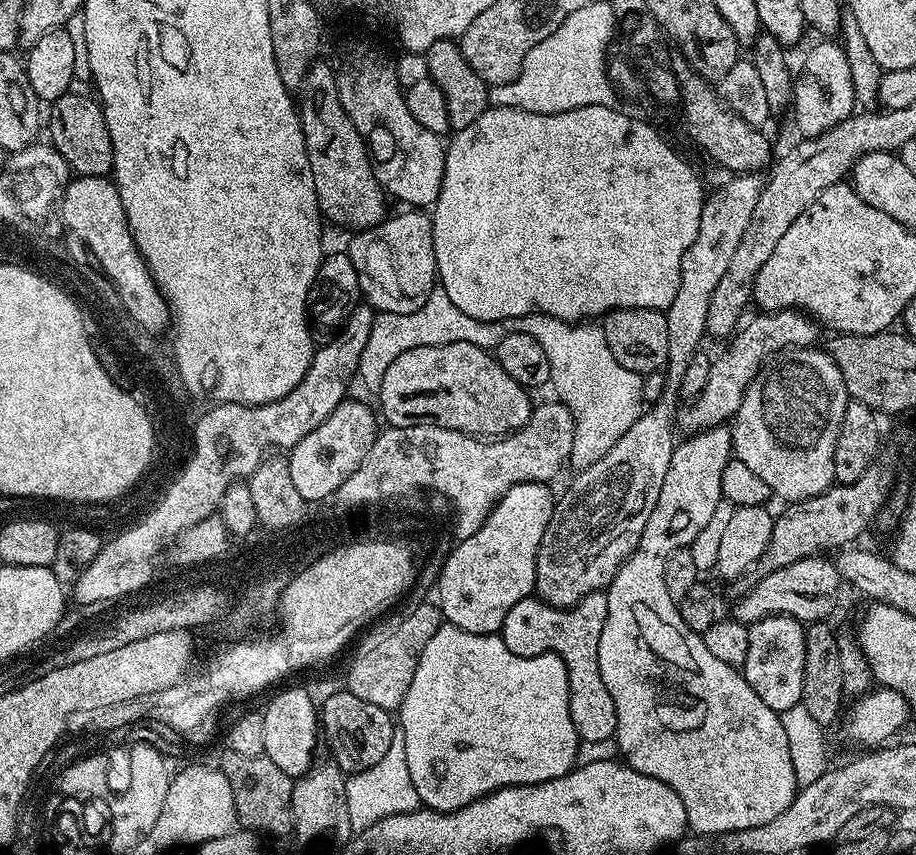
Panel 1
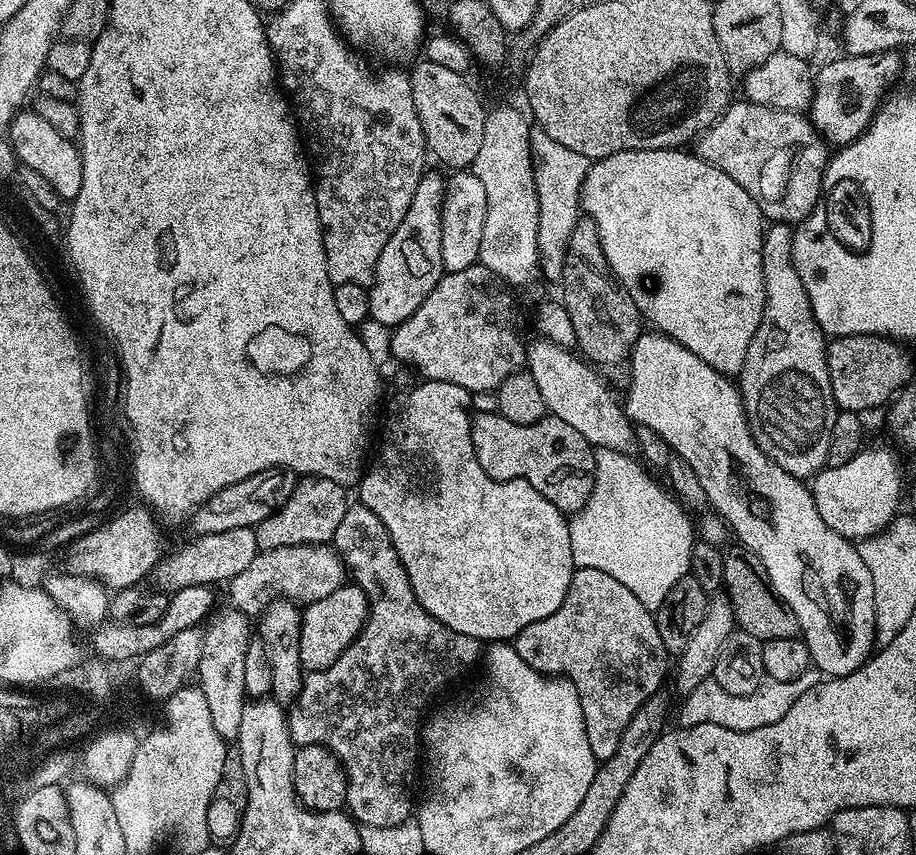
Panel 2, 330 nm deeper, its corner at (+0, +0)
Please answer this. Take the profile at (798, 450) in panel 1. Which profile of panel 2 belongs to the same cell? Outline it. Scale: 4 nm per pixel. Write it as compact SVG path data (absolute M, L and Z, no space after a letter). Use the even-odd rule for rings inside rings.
M772 222L765 227L762 246L766 290L764 317L750 342L744 366L738 373L738 387L744 399L744 412L748 415L748 425L756 439L756 447L763 450L775 464L782 466L782 470L801 478L811 478L828 464L830 434L838 409L830 386L826 337L814 318L806 286L802 286L802 278L798 276L792 261L793 231L793 225L783 222Z

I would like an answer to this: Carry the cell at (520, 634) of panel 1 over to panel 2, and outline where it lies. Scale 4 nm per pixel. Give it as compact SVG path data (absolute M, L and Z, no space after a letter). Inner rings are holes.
M577 568L572 574L570 590L566 590L566 598L562 598L562 606L558 606L550 618L530 622L526 630L516 635L514 647L526 666L534 666L534 670L545 674L555 674L574 685L586 722L586 738L590 738L590 750L594 750L600 762L614 758L622 734L626 734L626 728L630 726L630 718L634 718L640 707L661 691L664 675L668 672L668 676L670 672L670 654L662 642L662 634L658 634L653 609L642 606L618 578L610 578L610 574L593 568Z

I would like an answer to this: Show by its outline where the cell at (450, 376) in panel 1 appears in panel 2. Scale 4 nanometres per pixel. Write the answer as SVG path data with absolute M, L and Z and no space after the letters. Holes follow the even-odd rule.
M499 411L484 412L472 420L474 454L495 480L525 480L538 490L558 510L565 514L580 512L594 490L596 453L594 446L574 426L562 422L557 416L546 414L533 424L510 422Z

